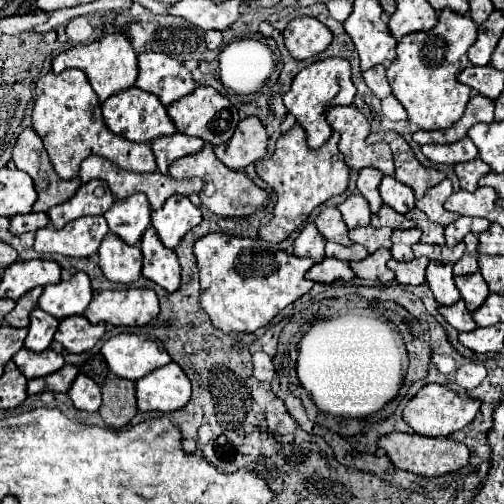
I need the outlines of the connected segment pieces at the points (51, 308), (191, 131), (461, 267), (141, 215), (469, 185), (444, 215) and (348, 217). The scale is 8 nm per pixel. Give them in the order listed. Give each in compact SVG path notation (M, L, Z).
M77 272L69 280L45 286L39 298L39 308L61 320L73 314L83 314L85 306L91 302L91 296L93 290L89 276L85 272Z
M197 86L191 94L173 102L167 108L167 112L177 126L177 132L201 138L201 140L205 140L207 144L213 144L213 146L227 142L233 136L233 132L239 124L237 108L223 94L219 94L213 86Z
M467 234L467 236L463 238L463 242L467 244L467 250L465 250L463 258L453 264L453 274L455 274L455 276L475 274L475 272L479 270L479 268L477 268L477 258L479 258L479 252L477 252L477 236L475 236L475 234Z
M135 194L127 200L115 200L115 204L103 216L113 234L127 244L137 244L149 226L151 206L145 194Z
M475 158L475 160L469 160L469 162L457 164L457 166L455 166L455 172L457 172L457 176L459 176L461 188L473 192L473 190L477 190L479 178L491 172L491 166L485 164L481 158Z
M445 178L445 180L439 182L437 186L429 188L429 190L425 192L425 196L423 196L421 200L417 200L415 204L417 204L419 210L423 210L423 212L427 214L429 220L447 226L449 222L455 222L455 220L459 218L455 212L449 212L449 210L443 208L443 202L451 196L451 192L453 192L451 180Z
M351 194L341 206L339 206L339 212L343 214L343 220L347 226L351 228L357 228L357 226L367 226L369 224L369 218L371 218L371 210L369 210L369 204L367 200L363 200L361 194Z

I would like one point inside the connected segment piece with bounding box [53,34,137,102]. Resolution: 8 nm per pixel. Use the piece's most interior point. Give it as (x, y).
(110, 63)

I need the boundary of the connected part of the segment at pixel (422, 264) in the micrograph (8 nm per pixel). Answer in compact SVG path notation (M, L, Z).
M413 258L409 262L397 262L397 260L389 260L387 266L395 272L395 280L403 286L409 284L423 284L425 282L425 268L427 268L429 260L427 258Z

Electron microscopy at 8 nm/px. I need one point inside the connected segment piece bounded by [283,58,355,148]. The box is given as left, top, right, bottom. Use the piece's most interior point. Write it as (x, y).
(328, 81)

